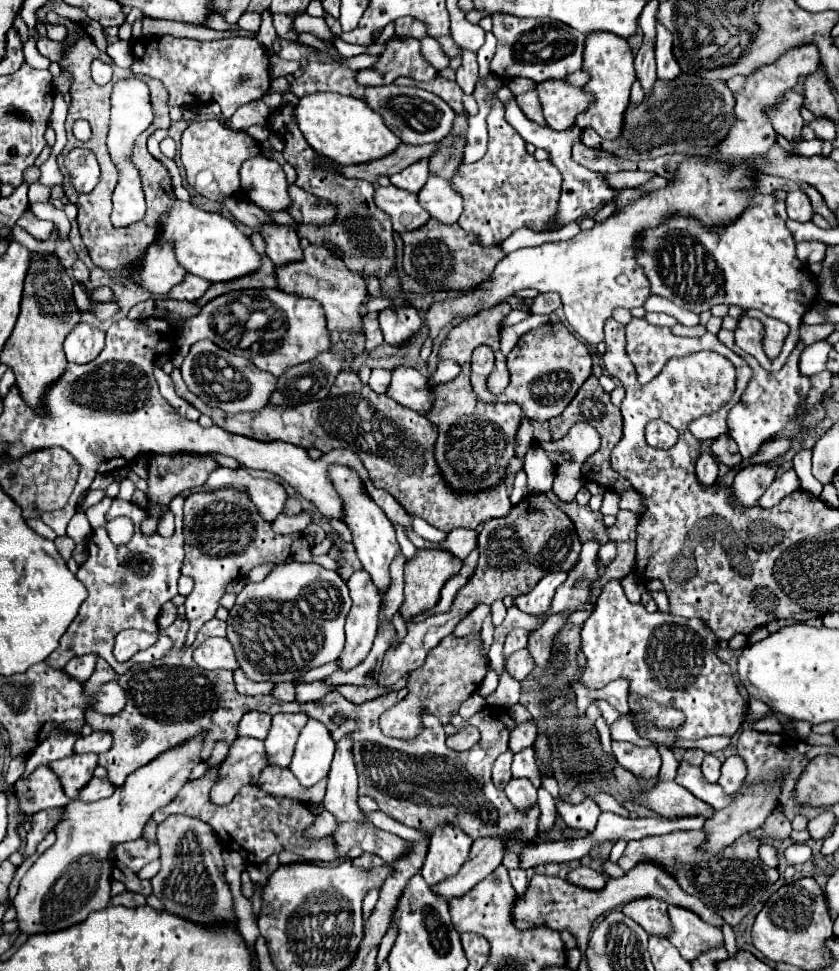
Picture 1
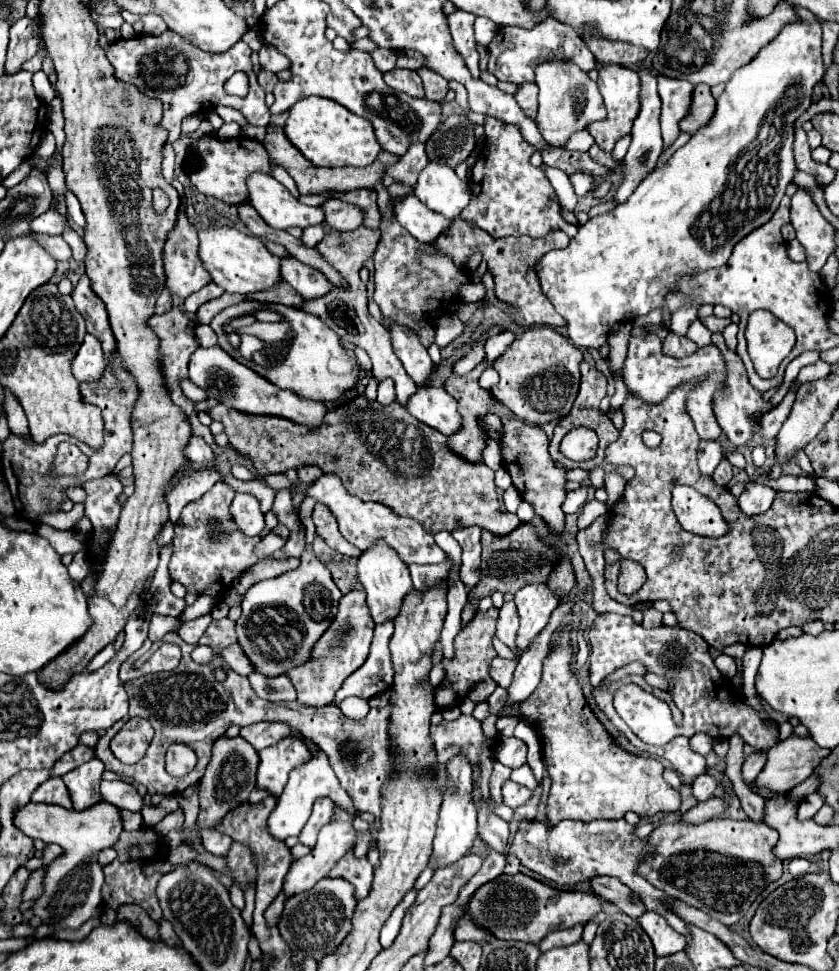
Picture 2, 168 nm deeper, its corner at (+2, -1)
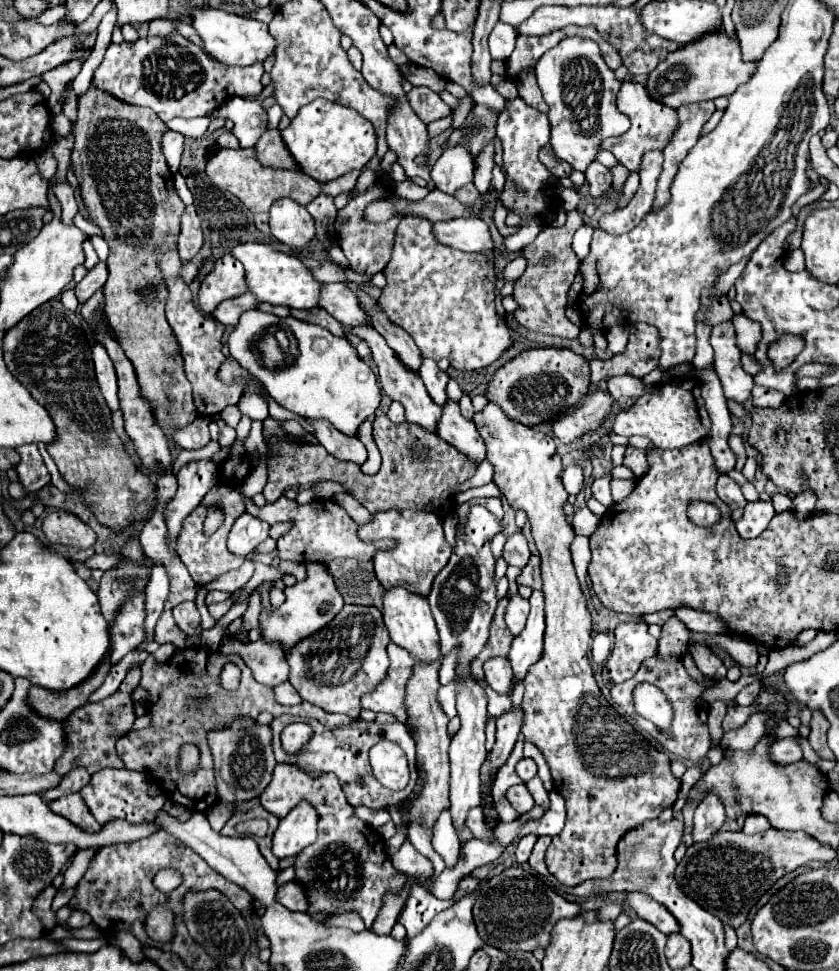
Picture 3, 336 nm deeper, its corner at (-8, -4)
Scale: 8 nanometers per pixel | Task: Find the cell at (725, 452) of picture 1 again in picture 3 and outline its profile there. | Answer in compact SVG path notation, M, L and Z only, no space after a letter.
M726 473L720 475L718 479L718 485L716 485L716 491L718 491L718 497L730 507L730 509L738 509L738 507L744 507L746 505L746 499L740 491L740 485L728 477Z

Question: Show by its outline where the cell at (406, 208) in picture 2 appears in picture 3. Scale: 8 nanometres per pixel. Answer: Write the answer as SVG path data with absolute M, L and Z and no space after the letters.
M476 217L434 221L432 233L442 245L448 245L460 251L480 253L482 249L492 249L488 225Z

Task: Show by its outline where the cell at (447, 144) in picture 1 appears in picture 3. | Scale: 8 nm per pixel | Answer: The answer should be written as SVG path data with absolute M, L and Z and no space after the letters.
M474 107L470 113L472 115L468 115L466 121L456 131L452 131L446 145L448 147L464 145L476 159L476 155L494 139L498 115L494 111L488 111L486 107Z

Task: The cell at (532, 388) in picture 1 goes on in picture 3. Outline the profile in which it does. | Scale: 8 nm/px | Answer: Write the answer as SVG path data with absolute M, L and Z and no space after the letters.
M528 349L502 365L488 383L486 397L496 403L510 419L516 419L524 425L540 425L552 421L576 405L588 395L590 379L588 379L588 361L570 351L570 349Z

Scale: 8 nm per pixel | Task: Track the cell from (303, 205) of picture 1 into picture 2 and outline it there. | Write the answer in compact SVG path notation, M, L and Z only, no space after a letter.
M332 198L326 204L322 204L322 208L326 212L326 224L332 230L350 232L350 230L356 230L358 226L362 226L364 212L362 212L362 208L358 208L354 204L346 204L342 200Z

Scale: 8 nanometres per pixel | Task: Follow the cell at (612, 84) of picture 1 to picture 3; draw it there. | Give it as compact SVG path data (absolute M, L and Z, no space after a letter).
M622 81L622 87L618 91L618 99L616 99L616 105L618 105L618 111L624 113L632 127L620 135L620 137L608 137L602 141L602 147L608 149L626 169L630 171L638 171L638 165L640 165L640 155L644 151L650 151L650 149L664 149L666 143L668 143L668 135L672 135L672 127L676 127L676 111L664 103L658 103L654 101L650 95L648 95L648 89L646 85L642 83L632 83L632 81Z

